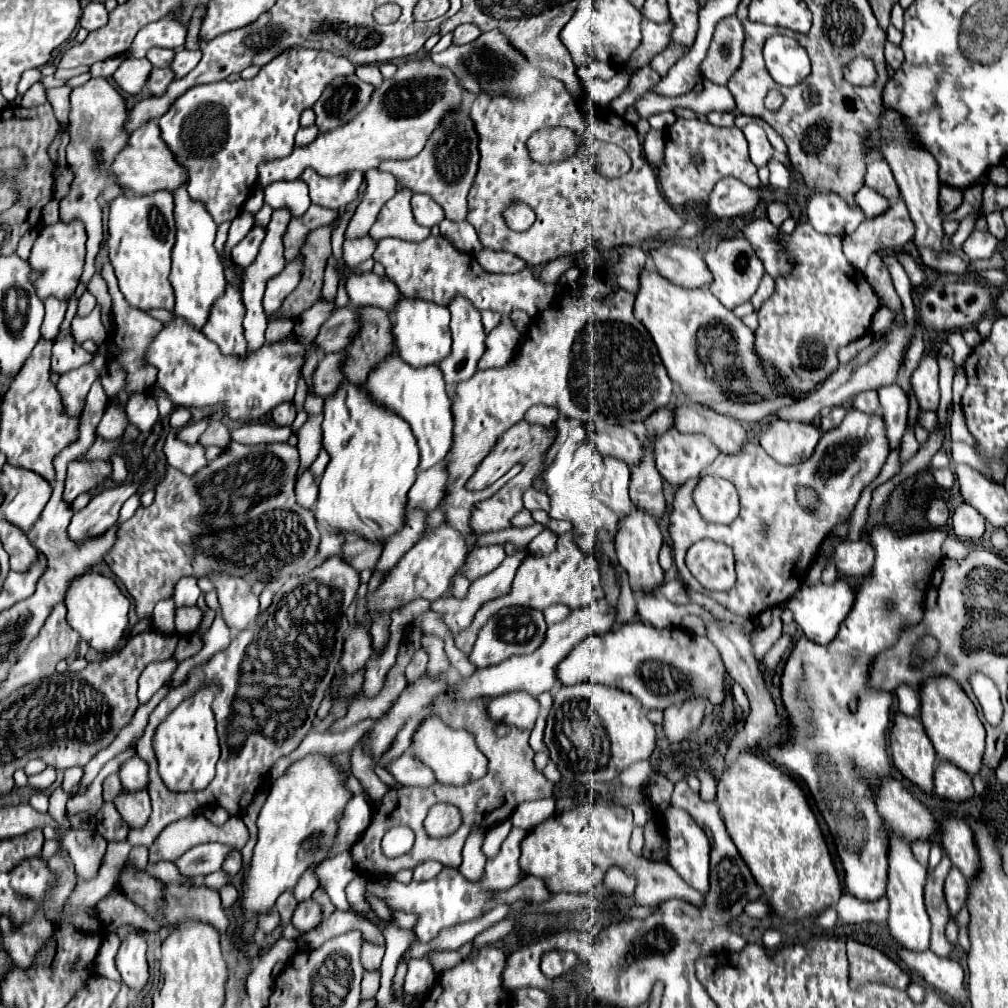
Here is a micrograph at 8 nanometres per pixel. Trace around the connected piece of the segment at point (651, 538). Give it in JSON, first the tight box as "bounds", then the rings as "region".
{"bounds":[616,507,664,593],"region":[[[632,507],[630,515],[622,517],[616,531],[616,555],[620,565],[628,571],[630,587],[634,593],[654,591],[656,585],[664,579],[664,571],[658,565],[658,553],[662,547],[662,533],[658,521],[650,513],[642,513],[642,509]]]}

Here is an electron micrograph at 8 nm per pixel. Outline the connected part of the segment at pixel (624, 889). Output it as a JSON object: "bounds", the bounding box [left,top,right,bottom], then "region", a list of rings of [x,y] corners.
{"bounds":[604,867,634,897],"region":[[[612,867],[606,877],[604,877],[604,889],[606,893],[610,895],[622,895],[622,897],[632,897],[632,891],[634,891],[634,879],[626,877],[622,869],[618,867]]]}

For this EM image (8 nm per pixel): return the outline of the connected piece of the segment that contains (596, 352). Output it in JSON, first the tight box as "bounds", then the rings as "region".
{"bounds":[440,289,674,533],"region":[[[584,289],[576,293],[566,293],[562,299],[558,299],[550,309],[542,311],[532,325],[528,327],[528,335],[510,363],[498,369],[486,369],[478,371],[472,379],[458,383],[456,393],[452,397],[452,415],[454,415],[454,447],[450,449],[448,457],[448,481],[444,487],[444,497],[440,501],[440,509],[444,511],[444,521],[450,523],[450,527],[458,527],[462,533],[472,533],[470,527],[470,515],[476,503],[482,499],[490,499],[490,495],[498,493],[514,475],[520,473],[520,467],[512,467],[498,483],[486,487],[484,491],[468,491],[464,487],[466,479],[476,471],[476,465],[484,459],[484,455],[490,451],[490,447],[496,443],[496,439],[510,429],[514,423],[524,419],[524,413],[532,405],[550,405],[560,411],[560,415],[568,417],[570,421],[582,421],[584,423],[584,393],[586,393],[586,405],[590,397],[590,421],[592,423],[640,423],[650,413],[658,411],[660,407],[666,407],[672,401],[674,387],[672,381],[658,357],[656,345],[646,331],[646,327],[634,319],[632,315],[632,303],[634,293],[628,293],[624,289],[618,289],[604,297],[602,301],[592,299],[586,295]]]}

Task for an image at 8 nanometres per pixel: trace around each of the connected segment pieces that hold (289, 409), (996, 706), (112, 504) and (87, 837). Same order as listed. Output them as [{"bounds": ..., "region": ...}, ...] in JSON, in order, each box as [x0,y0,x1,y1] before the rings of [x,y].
[{"bounds":[272,403,296,425],"region":[[[282,403],[282,405],[274,407],[272,419],[274,419],[276,425],[292,425],[294,419],[296,419],[296,407],[294,407],[294,403]]]},{"bounds":[970,673,1002,725],"region":[[[978,673],[970,677],[970,683],[972,683],[976,699],[982,705],[986,721],[990,725],[998,725],[1002,721],[1002,701],[998,695],[998,687],[994,685],[992,679],[988,679],[986,675],[978,675]]]},{"bounds":[70,483,138,539],"region":[[[126,483],[96,495],[86,509],[74,513],[70,521],[70,539],[90,539],[90,535],[102,535],[102,531],[108,531],[116,523],[120,507],[136,493],[136,489],[138,485]]]},{"bounds":[44,827,106,881],"region":[[[44,827],[44,837],[58,841],[68,851],[76,869],[76,877],[82,877],[82,881],[96,879],[98,867],[106,853],[106,841],[100,839],[96,831],[72,829],[66,835],[58,835],[52,827]]]}]

